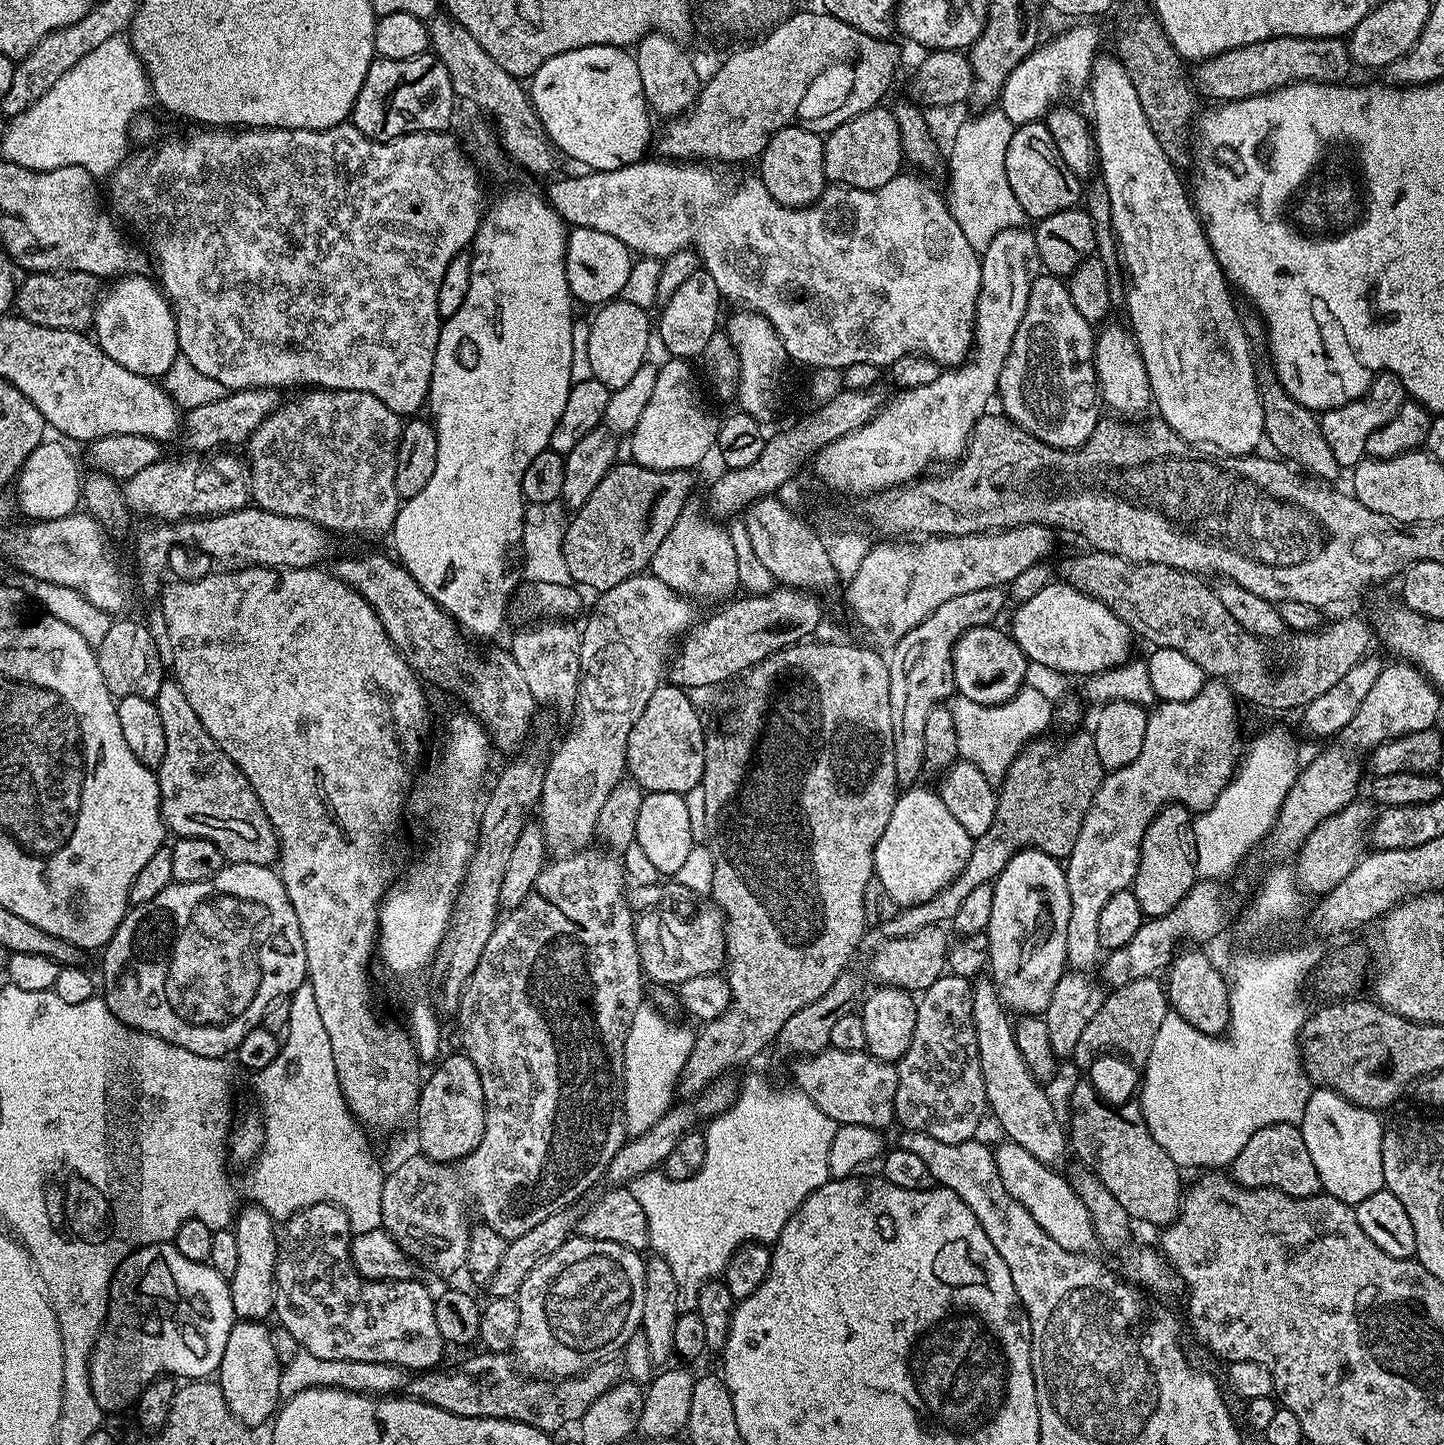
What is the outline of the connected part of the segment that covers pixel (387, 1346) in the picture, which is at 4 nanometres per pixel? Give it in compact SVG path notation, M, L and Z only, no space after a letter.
M315 1204L314 1206L310 1206L309 1208L303 1208L301 1212L296 1212L291 1216L290 1219L283 1221L282 1231L278 1236L278 1243L280 1246L280 1253L276 1256L276 1306L274 1309L274 1316L277 1320L279 1327L285 1328L286 1330L290 1330L290 1334L294 1334L294 1338L297 1342L300 1343L301 1349L303 1351L309 1352L310 1354L314 1354L314 1358L326 1358L327 1360L357 1360L358 1362L390 1362L391 1364L397 1364L398 1366L402 1366L403 1368L409 1370L416 1369L424 1369L431 1370L437 1365L441 1363L440 1360L444 1356L444 1351L446 1351L446 1345L444 1343L444 1339L442 1338L442 1334L438 1334L438 1321L434 1318L434 1306L436 1305L436 1301L434 1299L433 1293L428 1293L426 1289L423 1288L422 1285L419 1284L419 1279L413 1278L411 1280L364 1280L361 1276L356 1272L356 1267L352 1265L352 1246L351 1239L354 1233L352 1228L348 1226L348 1219L346 1218L346 1214L337 1206L336 1204Z

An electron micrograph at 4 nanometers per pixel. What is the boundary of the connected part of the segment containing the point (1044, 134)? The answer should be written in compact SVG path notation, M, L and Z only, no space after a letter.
M1047 123L1019 125L1010 138L1010 146L1006 146L1006 178L1010 178L1010 190L1014 190L1014 198L1018 198L1018 206L1022 206L1025 217L1039 222L1050 214L1058 214L1067 208L1075 208L1081 203L1081 177L1075 176L1062 162L1062 154L1058 154L1058 146L1054 146L1054 138L1050 138Z

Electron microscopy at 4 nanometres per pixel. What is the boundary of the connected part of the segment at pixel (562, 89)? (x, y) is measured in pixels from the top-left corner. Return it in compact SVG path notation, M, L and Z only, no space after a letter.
M599 44L555 55L554 58L547 59L530 78L528 93L532 107L539 114L539 120L553 147L561 155L564 153L584 165L582 167L585 169L599 172L620 169L643 159L647 155L647 148L651 147L651 115L647 110L636 57L625 48Z

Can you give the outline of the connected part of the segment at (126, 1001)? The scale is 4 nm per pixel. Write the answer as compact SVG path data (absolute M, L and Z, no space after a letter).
M225 863L224 869L218 874L214 874L212 879L203 880L202 882L186 882L185 884L171 883L166 890L162 890L162 894L158 894L158 898L150 898L150 902L145 904L137 904L129 907L128 913L124 915L124 920L118 926L118 930L113 934L110 943L105 944L102 949L104 955L104 984L102 980L102 1003L108 1007L108 1012L114 1014L116 1020L120 1020L124 1025L136 1028L145 1036L157 1036L166 1042L170 1042L174 1046L178 1046L182 1052L190 1054L202 1054L206 1058L224 1058L235 1053L236 1047L242 1042L242 1038L246 1038L246 1034L250 1034L250 1030L260 1027L260 1019L262 1014L266 1014L266 1006L269 1005L273 998L282 998L283 996L291 997L293 994L299 993L302 985L308 978L308 967L306 966L306 946L302 942L302 930L298 930L298 914L294 914L294 906L290 906L290 898L286 894L286 886L280 881L280 873L275 867L266 864L234 864Z

